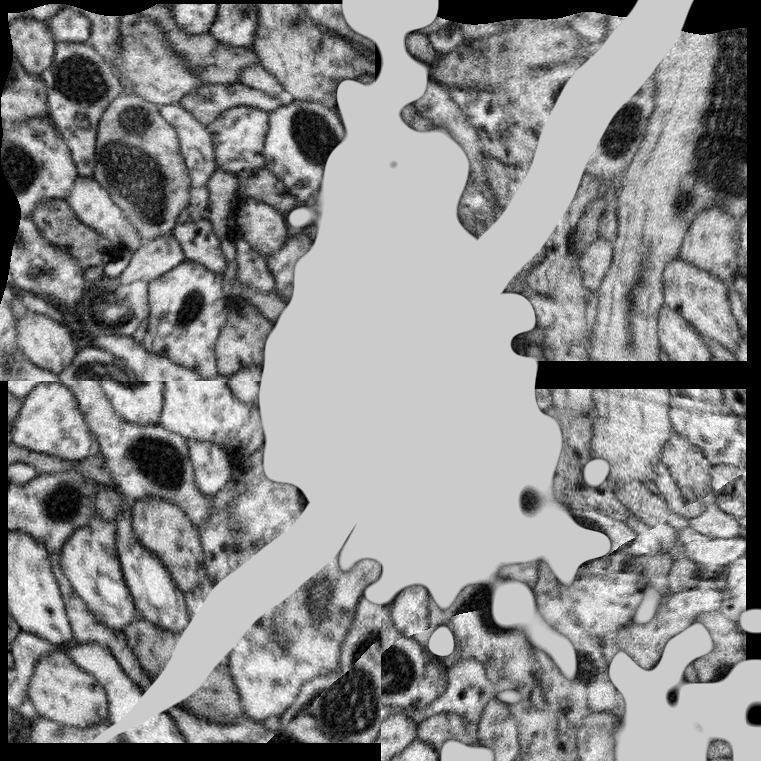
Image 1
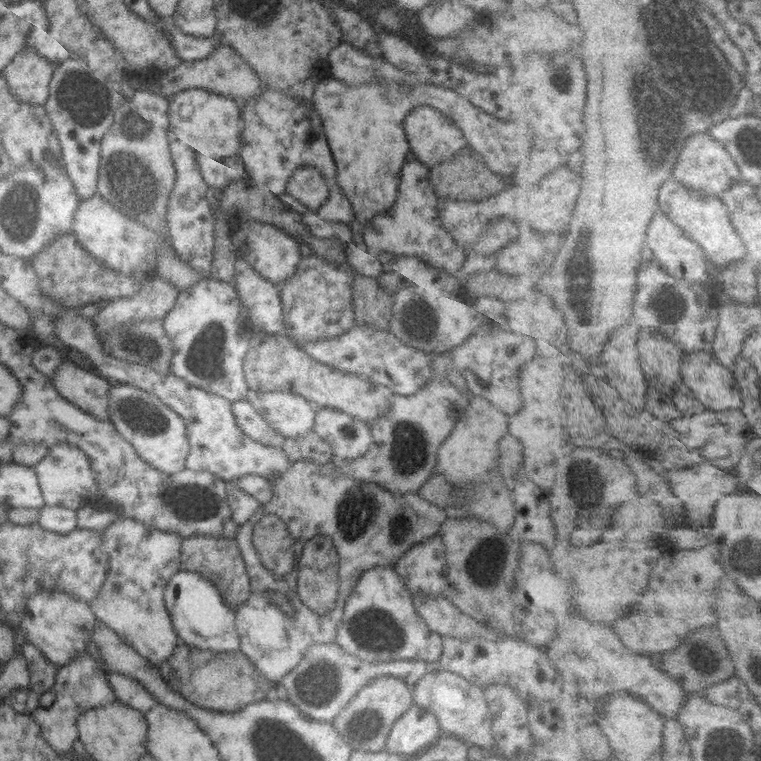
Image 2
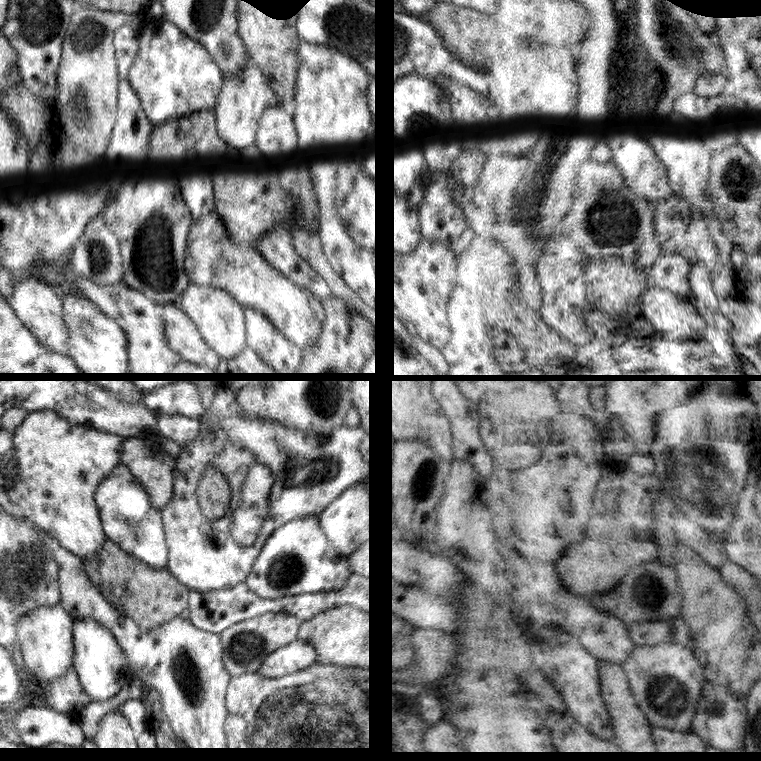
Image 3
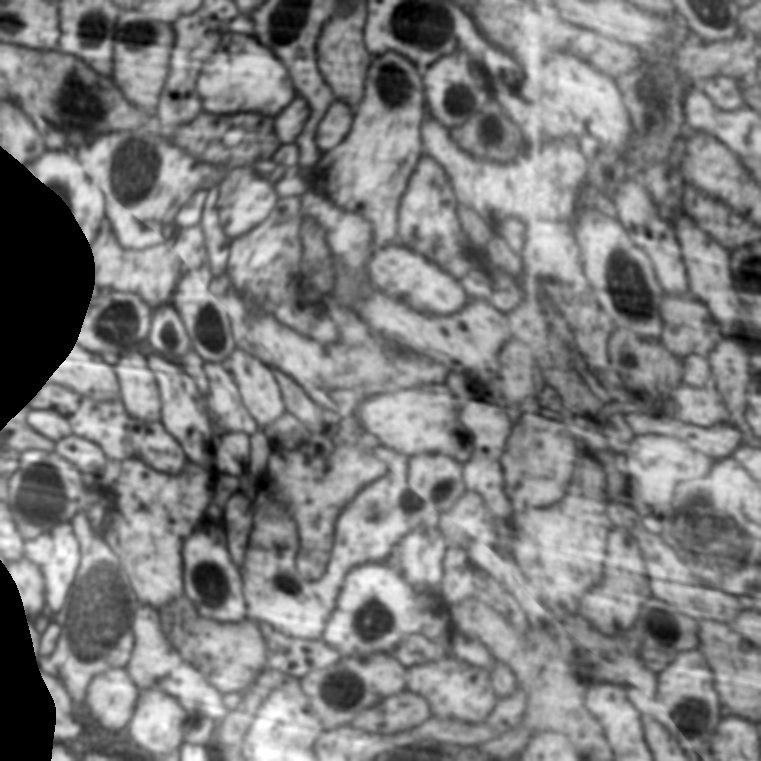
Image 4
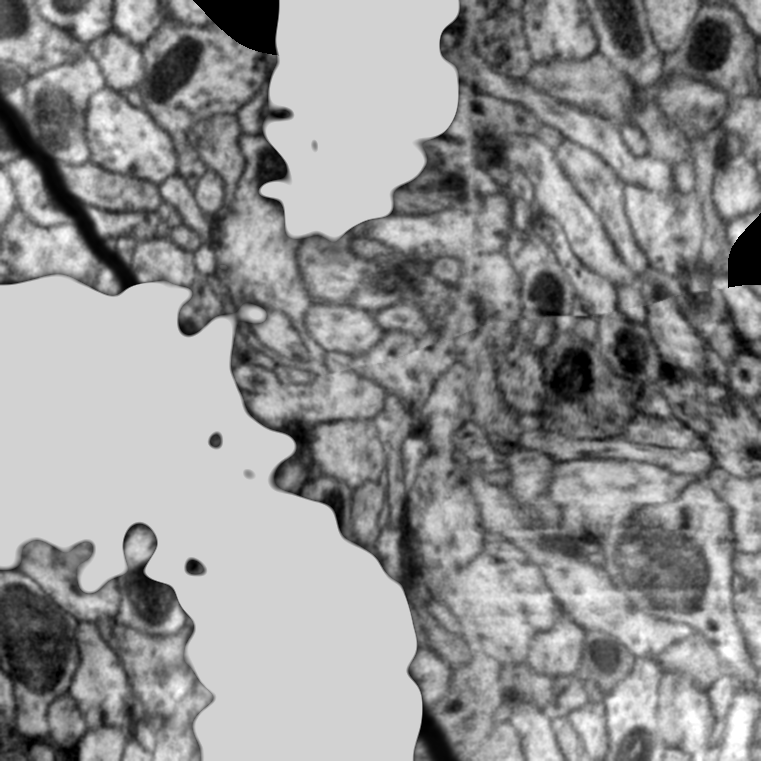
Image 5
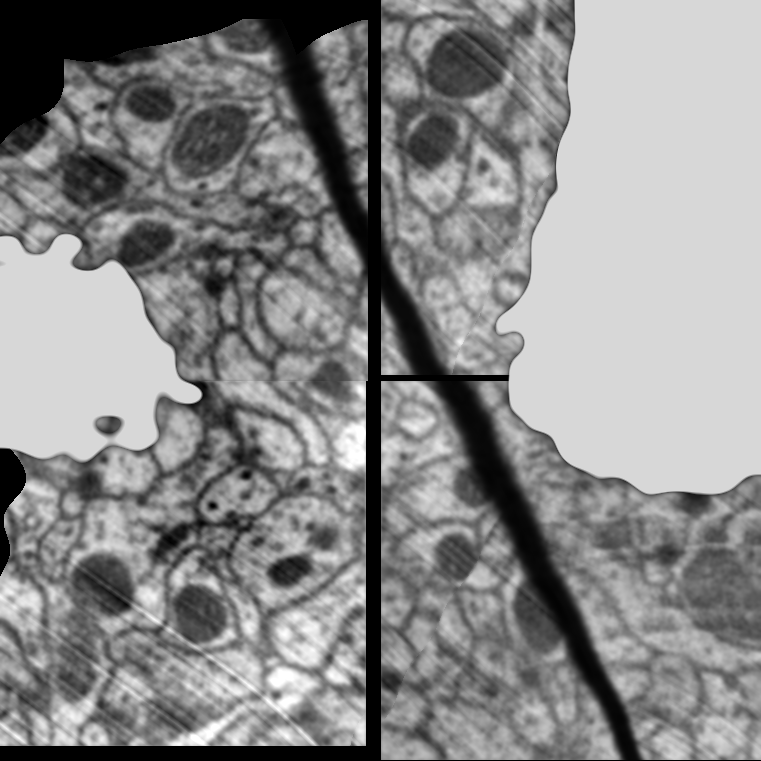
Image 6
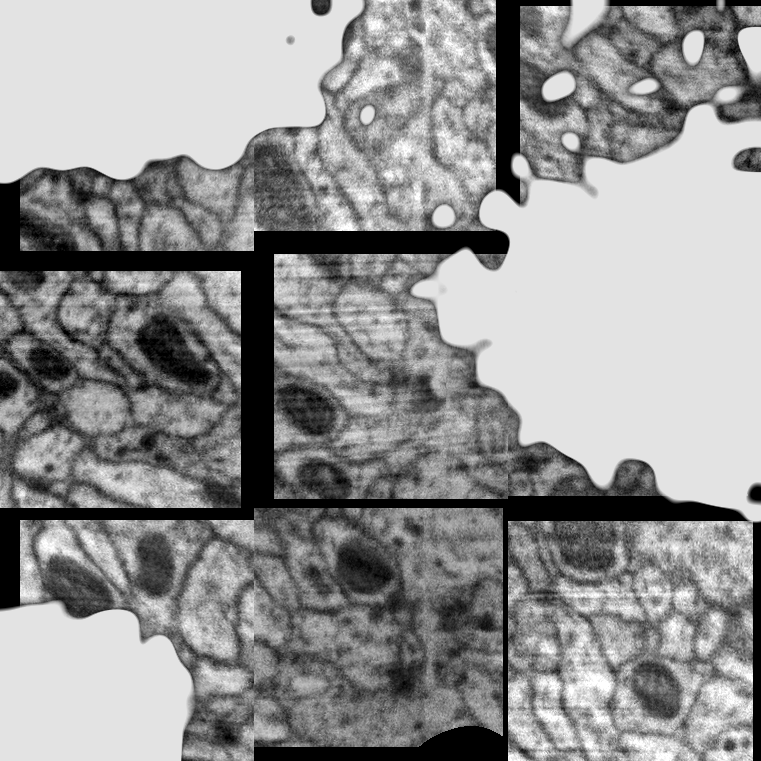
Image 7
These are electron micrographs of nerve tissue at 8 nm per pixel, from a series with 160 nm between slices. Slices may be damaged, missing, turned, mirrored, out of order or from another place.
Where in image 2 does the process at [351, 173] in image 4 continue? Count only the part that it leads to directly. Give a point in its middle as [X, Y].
[363, 124]

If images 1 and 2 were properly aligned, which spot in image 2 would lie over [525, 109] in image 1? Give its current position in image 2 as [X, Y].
[524, 81]

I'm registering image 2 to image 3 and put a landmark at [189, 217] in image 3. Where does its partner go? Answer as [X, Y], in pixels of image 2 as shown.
[253, 337]

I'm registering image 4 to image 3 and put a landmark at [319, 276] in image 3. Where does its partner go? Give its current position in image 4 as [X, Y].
[332, 316]

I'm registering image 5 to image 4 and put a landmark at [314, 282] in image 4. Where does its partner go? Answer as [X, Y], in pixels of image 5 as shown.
[248, 336]

